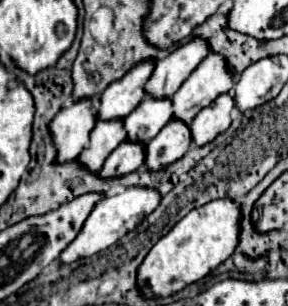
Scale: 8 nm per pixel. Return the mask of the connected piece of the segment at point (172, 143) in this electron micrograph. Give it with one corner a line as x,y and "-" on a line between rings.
173,119
169,121
155,139
149,141
147,151
149,155
145,157
145,165
153,171
157,171
157,167
167,167
171,163
175,163
177,159
181,159
189,145
191,145
193,137
191,137
191,127
181,121
181,119

